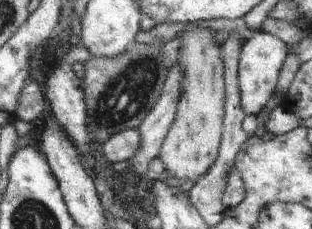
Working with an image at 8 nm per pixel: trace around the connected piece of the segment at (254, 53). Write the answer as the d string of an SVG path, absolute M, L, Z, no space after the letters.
M259 32L250 40L244 41L243 48L239 55L239 64L237 67L237 82L239 94L241 97L241 106L244 113L258 116L270 97L275 93L278 75L286 55L288 55L287 45L277 38L266 32Z

